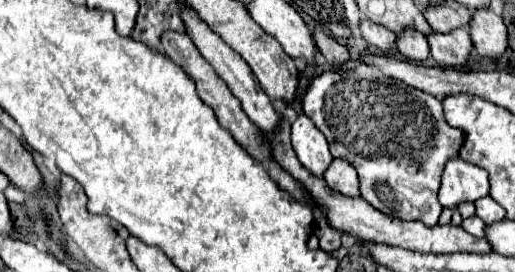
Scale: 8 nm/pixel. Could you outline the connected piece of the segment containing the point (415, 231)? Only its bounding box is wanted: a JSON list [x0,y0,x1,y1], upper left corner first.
[269,121,493,255]

